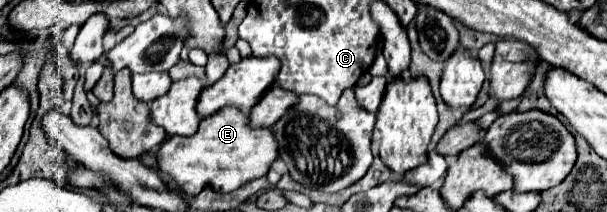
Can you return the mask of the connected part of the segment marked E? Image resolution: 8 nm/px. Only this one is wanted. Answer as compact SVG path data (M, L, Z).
M228 107L204 117L194 135L166 135L158 149L158 169L166 173L186 195L198 195L204 187L228 193L244 183L268 173L270 163L276 159L278 147L270 129L248 127L248 115Z

